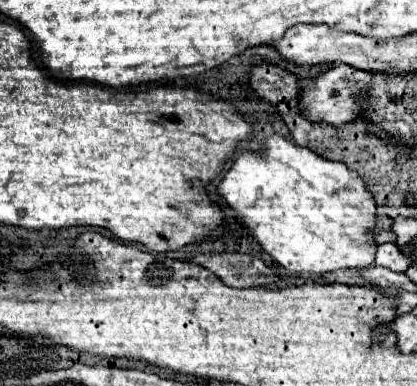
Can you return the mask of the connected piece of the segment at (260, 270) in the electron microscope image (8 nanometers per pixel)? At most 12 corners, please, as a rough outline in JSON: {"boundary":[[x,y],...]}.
{"boundary":[[238,252],[198,254],[228,286],[268,286],[278,276],[258,258]]}

